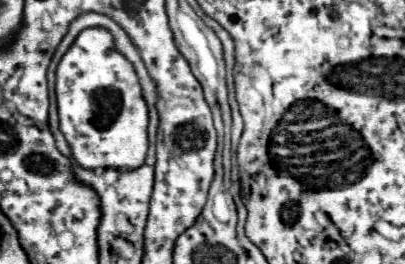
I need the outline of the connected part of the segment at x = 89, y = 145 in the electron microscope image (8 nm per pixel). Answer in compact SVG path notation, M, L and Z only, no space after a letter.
M86 28L76 38L76 44L64 54L56 70L56 100L60 116L60 132L70 144L74 160L86 168L116 168L116 170L136 170L144 164L148 152L148 106L144 104L138 76L132 64L114 50L112 34L104 28Z

